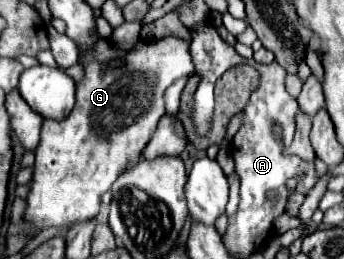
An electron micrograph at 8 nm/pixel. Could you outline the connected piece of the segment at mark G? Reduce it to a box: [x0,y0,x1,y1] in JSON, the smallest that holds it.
[23,36,195,230]

